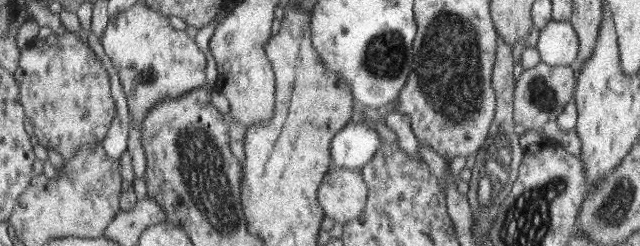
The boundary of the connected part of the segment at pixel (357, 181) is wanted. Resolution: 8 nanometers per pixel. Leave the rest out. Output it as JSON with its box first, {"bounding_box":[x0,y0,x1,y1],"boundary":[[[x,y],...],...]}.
{"bounding_box":[317,167,369,224],"boundary":[[[336,167],[330,177],[322,181],[317,200],[324,206],[326,215],[344,224],[355,220],[364,211],[369,186],[360,169]]]}

